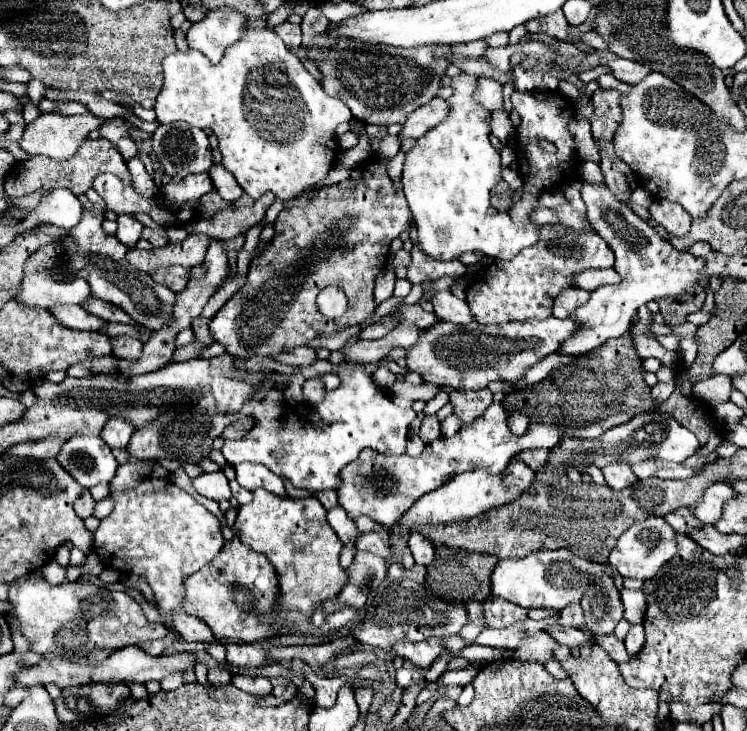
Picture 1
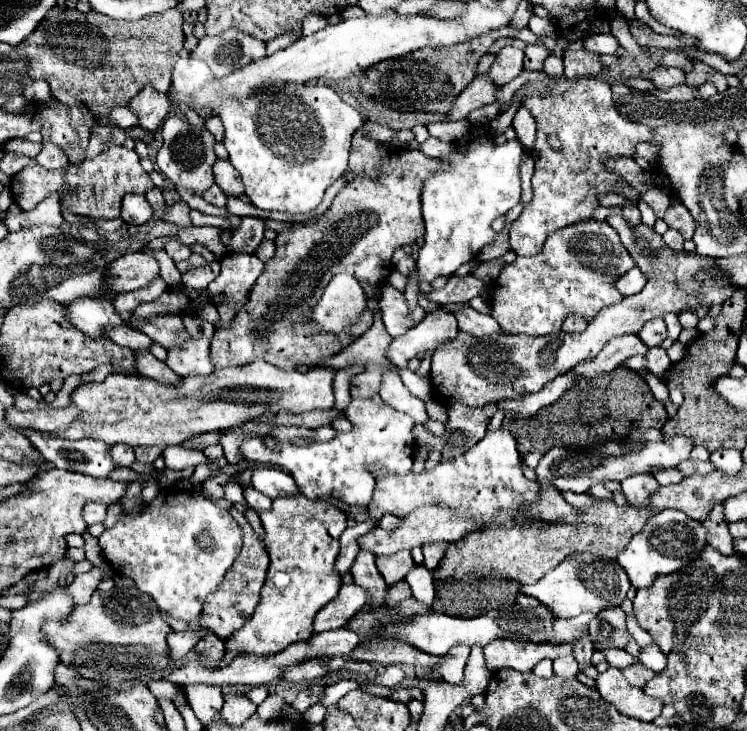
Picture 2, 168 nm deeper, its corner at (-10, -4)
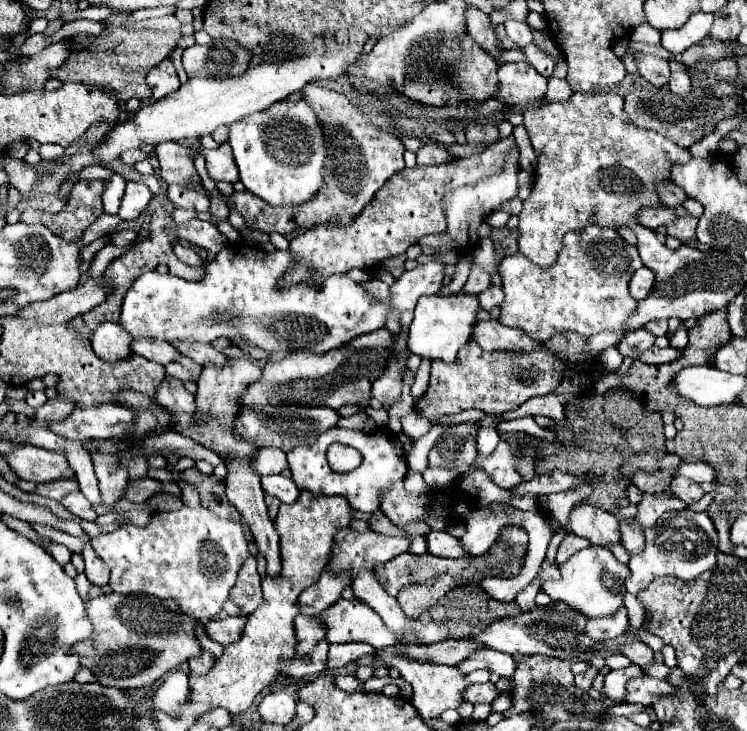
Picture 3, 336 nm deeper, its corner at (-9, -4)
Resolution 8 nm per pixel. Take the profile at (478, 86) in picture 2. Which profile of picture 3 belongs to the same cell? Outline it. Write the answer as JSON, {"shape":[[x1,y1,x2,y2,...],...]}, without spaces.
{"shape":[[527,62,503,64,497,70,497,76,499,76,499,90,491,98,507,106,529,104,537,98,543,98,547,92,547,78,541,76]]}

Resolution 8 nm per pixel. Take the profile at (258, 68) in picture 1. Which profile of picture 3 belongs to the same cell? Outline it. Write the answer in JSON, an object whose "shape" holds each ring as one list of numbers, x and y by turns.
{"shape":[[303,98,299,102,275,102,261,114,233,122,227,142,233,148,243,186,271,206,301,206,315,198,323,186,325,134,315,110]]}

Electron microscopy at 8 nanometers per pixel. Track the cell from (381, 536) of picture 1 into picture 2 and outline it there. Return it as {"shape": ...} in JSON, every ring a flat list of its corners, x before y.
{"shape":[[402,550,402,552,396,552,392,556,378,556,376,558,376,566,380,570,380,574,384,576,386,584,392,586,400,580,406,578,406,574,416,566,410,552,408,550]]}

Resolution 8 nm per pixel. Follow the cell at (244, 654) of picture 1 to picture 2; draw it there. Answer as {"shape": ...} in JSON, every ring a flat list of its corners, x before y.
{"shape":[[306,660,298,666,294,666,292,670,288,670,288,674,284,674,284,678,288,682,302,682,302,680,316,680,322,678,328,672,328,664,322,660]]}

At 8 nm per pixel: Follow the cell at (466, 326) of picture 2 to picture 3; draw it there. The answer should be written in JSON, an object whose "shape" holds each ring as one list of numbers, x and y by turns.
{"shape":[[481,320,473,328,473,340,483,350,533,350,541,346,519,328,507,328,497,320]]}

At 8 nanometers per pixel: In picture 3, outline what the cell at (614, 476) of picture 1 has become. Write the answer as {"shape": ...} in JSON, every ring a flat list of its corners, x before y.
{"shape":[[641,492,641,502,637,504,637,520,643,528,653,526,663,512,683,510,685,504,679,498,657,498,655,494]]}

